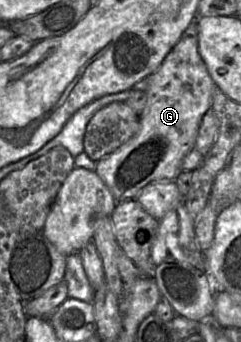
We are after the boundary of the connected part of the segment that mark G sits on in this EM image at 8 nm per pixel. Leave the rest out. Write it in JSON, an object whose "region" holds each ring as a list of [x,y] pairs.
{"region":[[[197,18],[183,32],[160,67],[148,79],[147,102],[138,132],[117,150],[97,161],[96,173],[116,202],[136,199],[140,190],[157,180],[175,180],[184,157],[194,149],[205,113],[211,109],[216,84],[198,50]]]}

